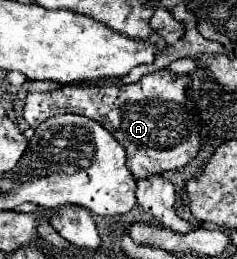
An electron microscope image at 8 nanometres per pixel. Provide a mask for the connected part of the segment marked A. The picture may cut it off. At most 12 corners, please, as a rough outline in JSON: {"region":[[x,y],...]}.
{"region":[[191,77],[99,79],[29,93],[37,129],[65,111],[101,123],[133,179],[187,165],[201,117]]}

